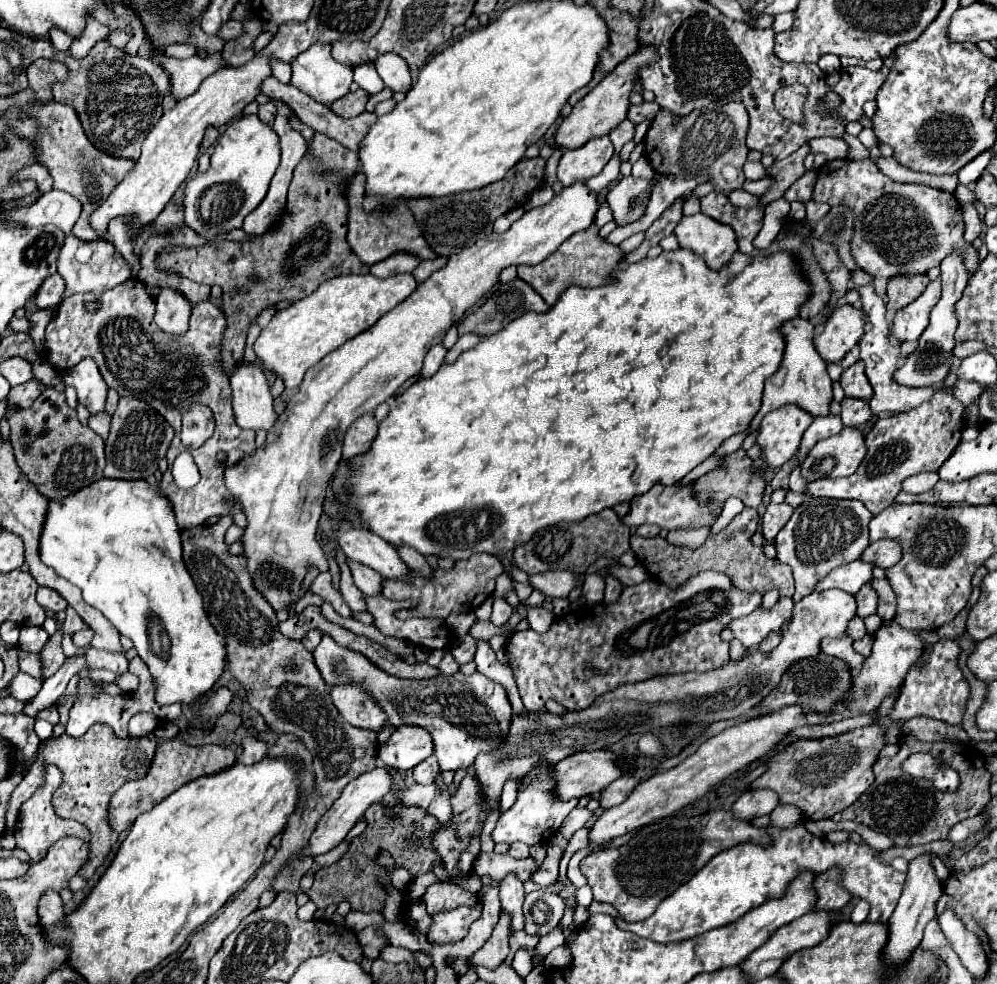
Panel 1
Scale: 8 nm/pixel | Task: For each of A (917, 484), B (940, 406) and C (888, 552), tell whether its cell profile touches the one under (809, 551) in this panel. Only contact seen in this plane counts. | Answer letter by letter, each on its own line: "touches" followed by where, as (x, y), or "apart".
A: apart
B: touches (846, 499)
C: touches (864, 550)

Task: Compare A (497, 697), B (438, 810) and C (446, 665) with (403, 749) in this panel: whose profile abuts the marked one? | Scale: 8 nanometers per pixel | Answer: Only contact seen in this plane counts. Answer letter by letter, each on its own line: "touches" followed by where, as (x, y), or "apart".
A: touches (421, 728)
B: apart
C: apart

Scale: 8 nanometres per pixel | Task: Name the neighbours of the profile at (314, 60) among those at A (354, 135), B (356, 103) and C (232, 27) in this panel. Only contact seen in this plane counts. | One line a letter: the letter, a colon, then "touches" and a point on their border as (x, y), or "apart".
A: touches (308, 94)
B: touches (339, 98)
C: apart

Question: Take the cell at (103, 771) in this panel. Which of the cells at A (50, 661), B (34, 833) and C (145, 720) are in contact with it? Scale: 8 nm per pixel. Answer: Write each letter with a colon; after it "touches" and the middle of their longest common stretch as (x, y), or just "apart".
A: apart
B: touches (52, 802)
C: touches (138, 736)

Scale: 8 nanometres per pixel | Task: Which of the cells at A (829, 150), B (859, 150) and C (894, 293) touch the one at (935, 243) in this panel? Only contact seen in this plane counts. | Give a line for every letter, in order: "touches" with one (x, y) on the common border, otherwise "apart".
A: touches (837, 158)
B: touches (857, 160)
C: touches (906, 275)

